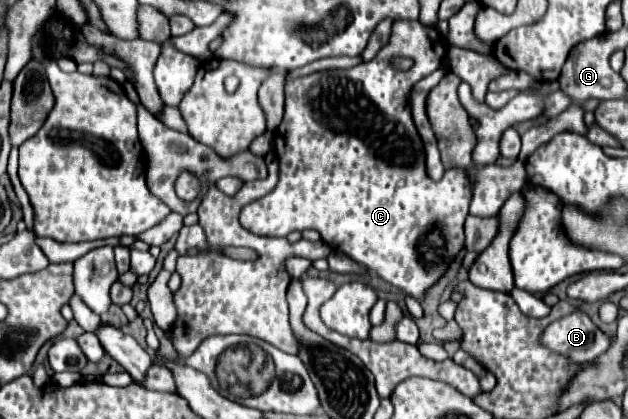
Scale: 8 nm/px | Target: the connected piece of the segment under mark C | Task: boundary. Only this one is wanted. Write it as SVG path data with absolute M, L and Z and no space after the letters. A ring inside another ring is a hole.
M400 21L400 23L394 23L394 27L392 27L392 39L390 39L388 47L384 47L372 61L360 63L360 65L356 65L352 69L346 69L346 71L340 71L340 69L338 71L320 71L320 73L312 73L312 75L302 77L302 79L288 81L286 115L284 115L282 131L278 131L280 181L274 187L274 191L270 191L268 195L264 195L264 197L260 197L260 199L256 199L256 201L252 201L252 203L248 203L244 207L242 225L248 231L252 231L256 235L266 235L266 237L286 237L292 231L316 229L322 235L324 243L328 243L336 251L342 251L342 253L350 255L354 261L358 261L366 269L376 271L384 281L388 281L394 287L402 289L406 295L422 301L426 297L428 289L440 281L440 277L448 271L448 267L454 261L454 257L464 249L464 219L468 215L468 203L470 203L466 169L453 168L447 171L440 181L432 181L428 177L426 167L424 167L424 145L422 145L422 139L420 139L420 135L416 131L416 125L412 121L412 111L410 111L410 105L408 105L408 95L410 95L412 85L439 68L444 55L445 57L447 55L447 47L446 37L436 27L426 27L420 21L416 21L416 23ZM396 57L408 57L408 59L414 61L414 65L408 71L394 69L392 59L396 59Z

